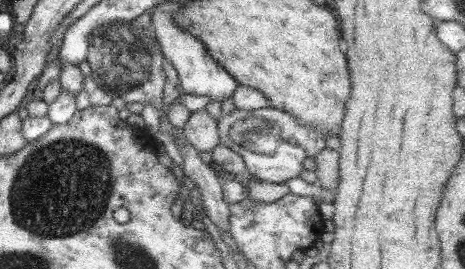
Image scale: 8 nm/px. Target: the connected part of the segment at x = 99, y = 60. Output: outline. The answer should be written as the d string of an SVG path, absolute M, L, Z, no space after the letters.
M115 21L109 22L109 24L103 24L103 26L91 32L87 40L89 50L86 60L93 67L91 78L98 87L111 93L114 98L122 98L126 103L151 105L157 110L159 117L167 114L168 106L162 106L166 82L166 74L163 71L165 56L163 56L161 46L157 43L157 40L148 38L145 34L145 29L132 25L130 21Z

